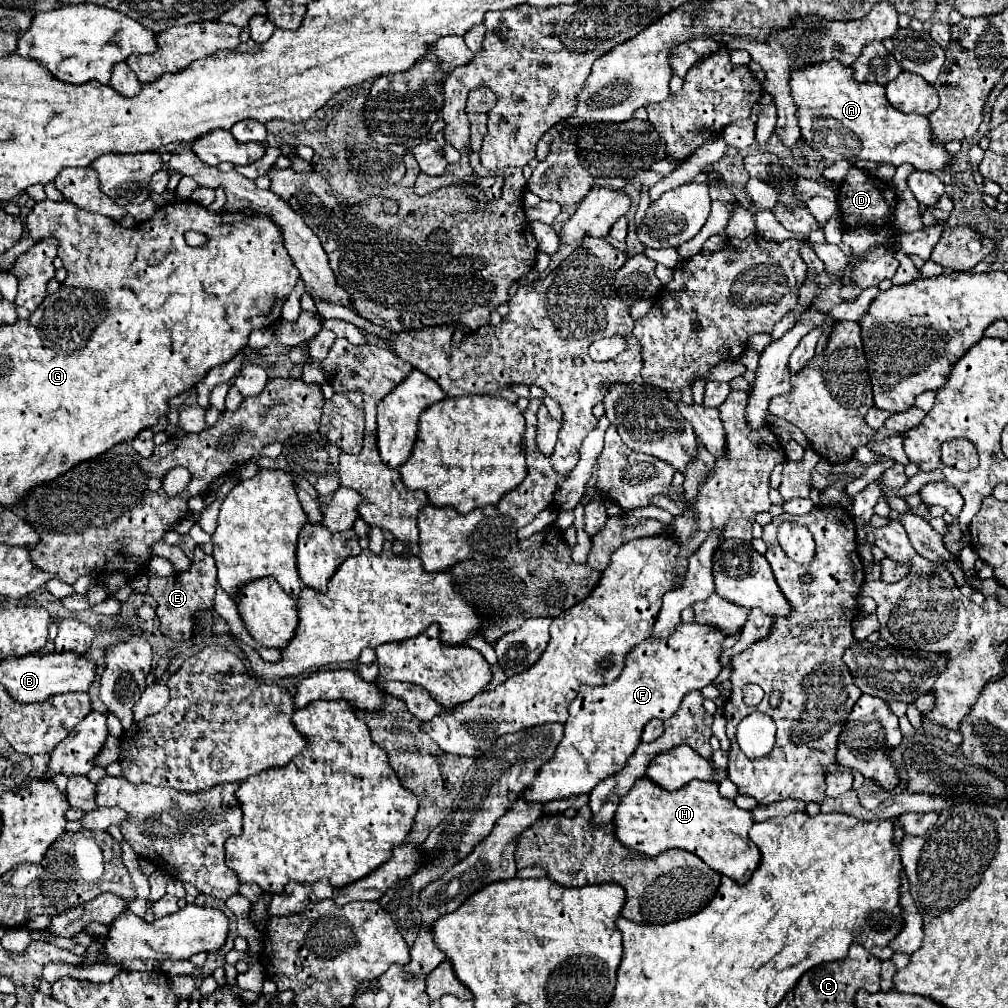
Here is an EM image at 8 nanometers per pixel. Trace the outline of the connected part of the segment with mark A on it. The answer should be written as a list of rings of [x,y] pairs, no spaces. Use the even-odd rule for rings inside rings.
[[[839,60],[793,68],[789,86],[791,86],[793,102],[797,106],[797,120],[801,126],[801,136],[827,162],[847,160],[849,164],[855,164],[859,160],[873,160],[873,162],[889,162],[895,166],[909,162],[917,170],[935,172],[935,170],[943,170],[953,160],[951,154],[947,154],[941,144],[939,146],[931,144],[931,126],[925,116],[899,112],[885,98],[885,86],[881,84],[871,86],[867,82],[857,82],[853,78],[853,68],[843,66]]]

